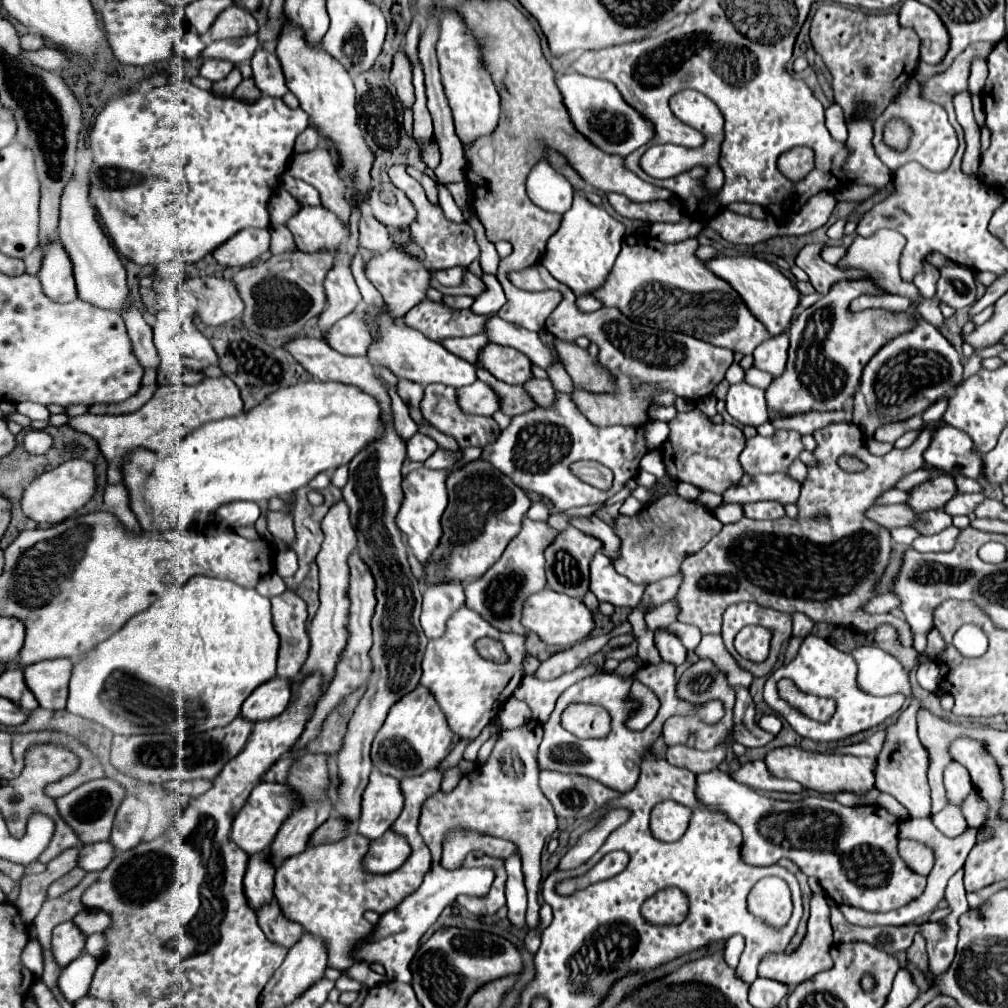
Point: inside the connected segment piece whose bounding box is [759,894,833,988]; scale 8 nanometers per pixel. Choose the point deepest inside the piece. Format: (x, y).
(812, 956)

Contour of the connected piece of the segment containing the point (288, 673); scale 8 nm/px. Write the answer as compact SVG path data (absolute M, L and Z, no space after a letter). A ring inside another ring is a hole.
M290 590L270 598L272 620L281 636L281 652L277 658L277 676L293 680L307 660L309 636L305 630L307 604Z

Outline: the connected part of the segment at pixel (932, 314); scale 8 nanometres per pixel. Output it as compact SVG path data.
M933 298L933 300L921 300L919 312L921 312L921 316L923 316L925 320L929 320L929 322L931 322L933 326L937 326L937 328L941 328L943 322L945 322L945 318L943 318L943 314L941 314L941 310L939 310L939 300L937 300L937 298Z

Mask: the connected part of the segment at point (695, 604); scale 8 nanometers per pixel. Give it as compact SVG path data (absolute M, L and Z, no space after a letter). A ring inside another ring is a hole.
M835 422L829 424L815 434L817 450L813 452L819 460L819 466L809 468L807 480L801 486L801 500L799 500L799 518L781 518L781 520L751 520L743 518L735 524L723 526L723 530L697 554L689 556L681 570L683 570L683 584L675 596L675 600L681 606L679 620L693 624L701 630L701 634L715 634L721 632L721 616L727 610L727 606L735 602L757 602L759 606L773 608L785 614L803 612L809 616L815 624L827 622L833 626L845 626L853 628L859 634L869 634L881 624L891 624L899 632L899 640L903 646L913 644L913 632L905 620L895 618L893 614L867 614L863 606L867 600L875 596L877 580L883 576L889 556L893 550L893 538L887 528L881 528L877 522L867 520L865 512L875 506L875 500L885 494L887 490L895 488L895 484L907 476L909 472L915 472L925 466L923 452L931 444L933 430L923 430L917 442L905 450L893 448L887 456L873 456L865 448L865 438L861 436L861 428L849 422ZM839 456L855 456L859 458L867 468L863 472L845 472L837 466Z

